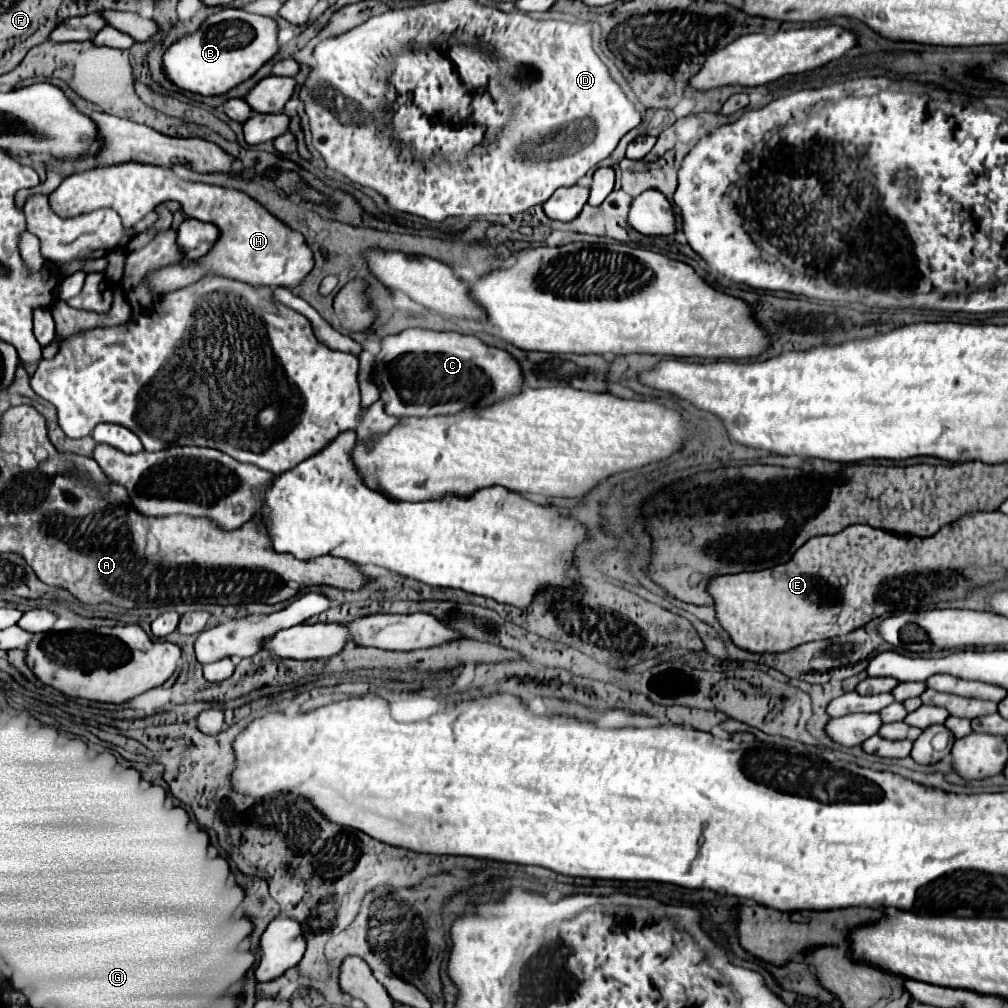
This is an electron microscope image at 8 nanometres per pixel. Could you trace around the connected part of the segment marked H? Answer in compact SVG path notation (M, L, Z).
M116 163L116 165L106 165L106 167L94 167L88 171L72 173L68 175L56 191L50 193L50 205L52 209L62 215L62 217L72 217L74 213L84 213L84 207L96 207L96 205L160 205L164 201L178 201L182 203L182 211L186 217L194 217L198 221L210 221L220 229L220 237L214 243L214 247L198 261L192 263L174 263L166 265L160 269L154 269L146 273L146 285L152 293L172 293L176 289L182 289L190 283L196 283L202 277L208 275L218 275L218 277L228 277L236 281L244 281L250 285L266 285L266 287L296 287L314 267L312 251L304 243L304 237L292 229L288 229L284 223L280 223L274 215L270 215L260 203L250 199L246 193L236 191L236 189L224 189L218 185L208 185L202 181L184 181L174 175L172 169L164 169L158 165L148 165L148 163Z

